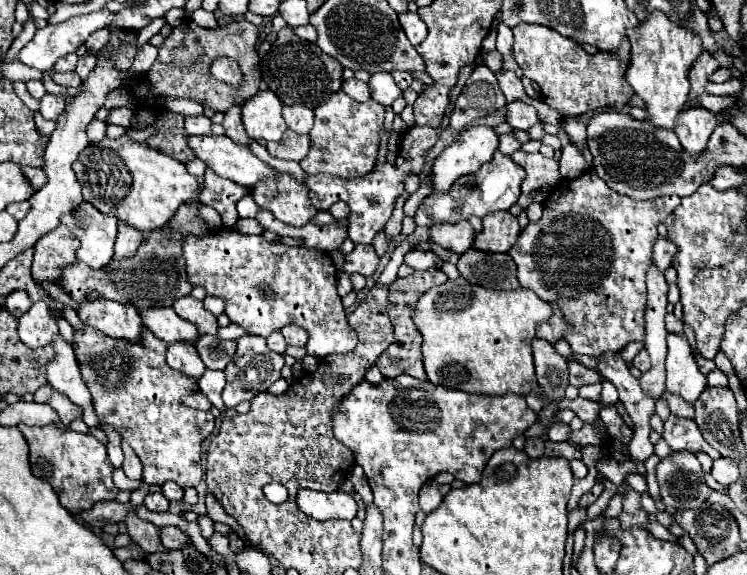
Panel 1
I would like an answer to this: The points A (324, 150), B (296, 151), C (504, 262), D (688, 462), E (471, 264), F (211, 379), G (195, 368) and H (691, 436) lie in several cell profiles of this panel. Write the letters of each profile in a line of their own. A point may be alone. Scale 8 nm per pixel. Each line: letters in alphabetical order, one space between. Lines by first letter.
A
B
C E
D
F
G
H

